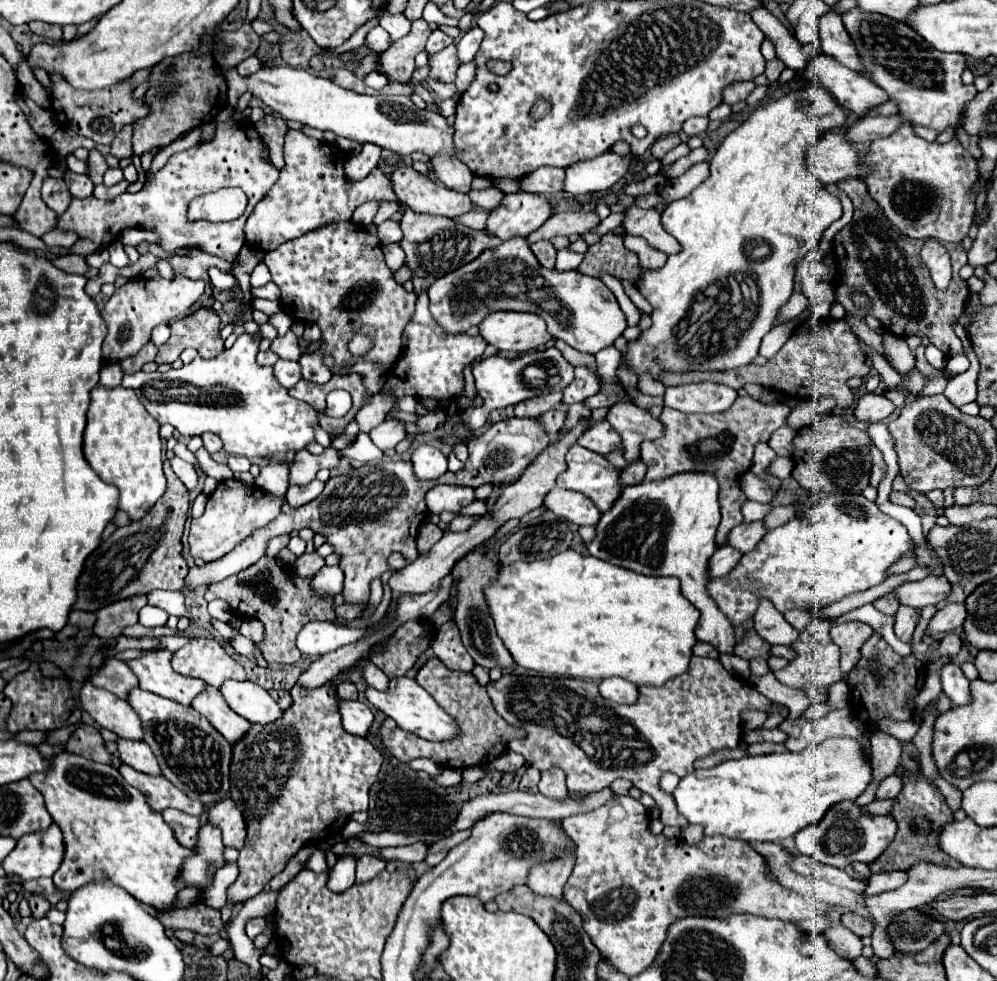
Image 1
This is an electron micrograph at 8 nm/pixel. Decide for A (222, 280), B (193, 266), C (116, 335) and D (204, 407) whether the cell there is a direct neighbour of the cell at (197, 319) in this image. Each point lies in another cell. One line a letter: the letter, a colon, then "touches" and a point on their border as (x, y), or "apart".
A: apart
B: apart
C: touches (178, 318)
D: touches (211, 357)

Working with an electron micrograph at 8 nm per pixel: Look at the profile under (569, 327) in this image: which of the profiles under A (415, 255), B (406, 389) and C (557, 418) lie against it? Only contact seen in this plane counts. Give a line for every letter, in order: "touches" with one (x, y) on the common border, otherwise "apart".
A: touches (468, 262)
B: touches (436, 322)
C: apart

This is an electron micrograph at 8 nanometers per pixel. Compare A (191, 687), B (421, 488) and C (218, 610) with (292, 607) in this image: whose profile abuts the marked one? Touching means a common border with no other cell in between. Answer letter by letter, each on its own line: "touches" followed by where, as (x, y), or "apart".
A: apart
B: touches (235, 573)
C: touches (225, 602)

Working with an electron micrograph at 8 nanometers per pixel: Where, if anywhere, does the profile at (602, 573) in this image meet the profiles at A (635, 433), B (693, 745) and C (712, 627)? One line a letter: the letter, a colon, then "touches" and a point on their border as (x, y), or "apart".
A: apart
B: touches (668, 680)
C: touches (657, 575)

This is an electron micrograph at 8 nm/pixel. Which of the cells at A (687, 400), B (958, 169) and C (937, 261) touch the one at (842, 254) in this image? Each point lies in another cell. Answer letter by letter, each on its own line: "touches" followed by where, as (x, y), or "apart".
A: apart
B: touches (886, 216)
C: touches (929, 271)

